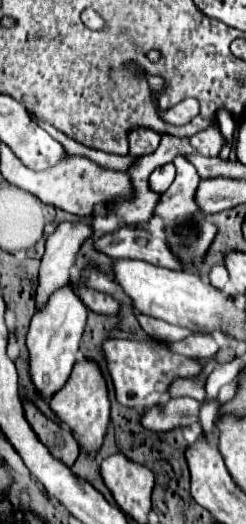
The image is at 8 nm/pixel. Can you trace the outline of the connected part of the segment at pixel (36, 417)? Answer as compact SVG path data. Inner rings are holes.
M32 399L24 401L24 411L26 411L26 419L32 425L32 429L36 431L38 439L50 449L50 453L54 457L58 457L60 461L64 461L68 467L78 459L80 451L78 451L78 443L72 437L72 433L58 425L56 421L48 419Z

